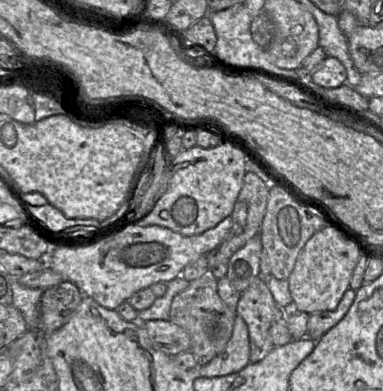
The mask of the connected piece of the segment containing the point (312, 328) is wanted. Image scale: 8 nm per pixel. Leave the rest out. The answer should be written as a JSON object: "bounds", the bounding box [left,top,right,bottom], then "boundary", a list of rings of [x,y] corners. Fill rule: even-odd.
{"bounds":[307,288,356,340],"boundary":[[[349,288],[344,293],[335,310],[315,312],[309,315],[307,334],[312,340],[319,340],[326,332],[340,322],[350,309],[355,297],[356,291]]]}

